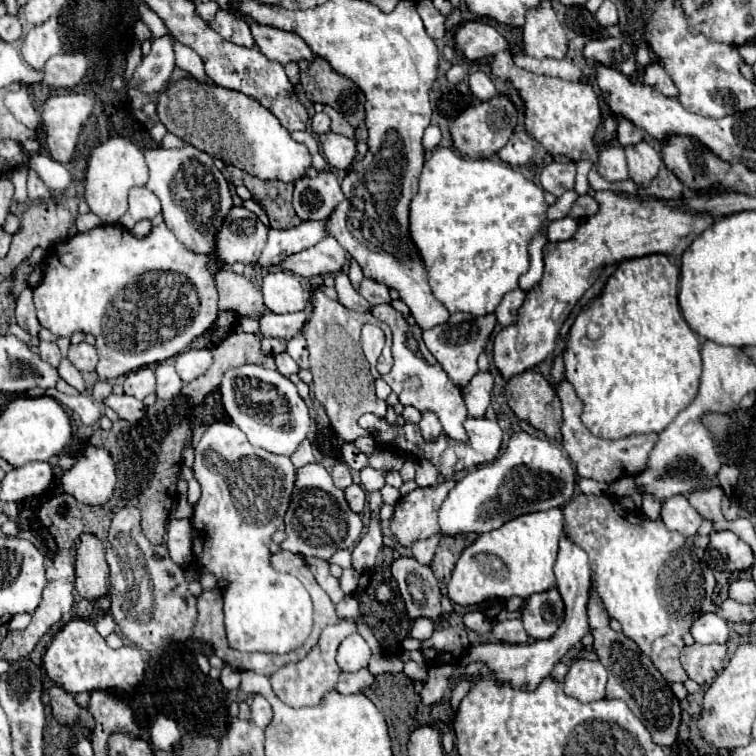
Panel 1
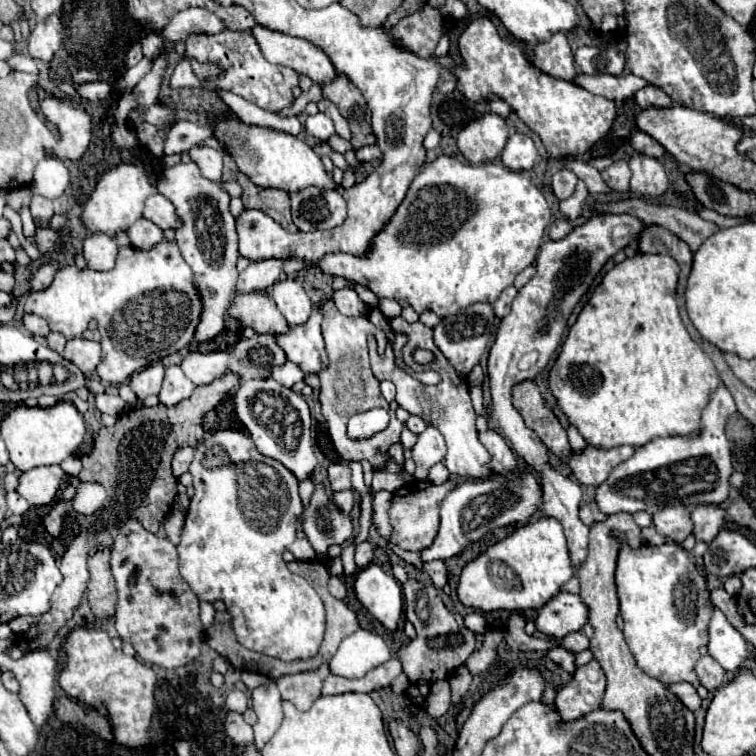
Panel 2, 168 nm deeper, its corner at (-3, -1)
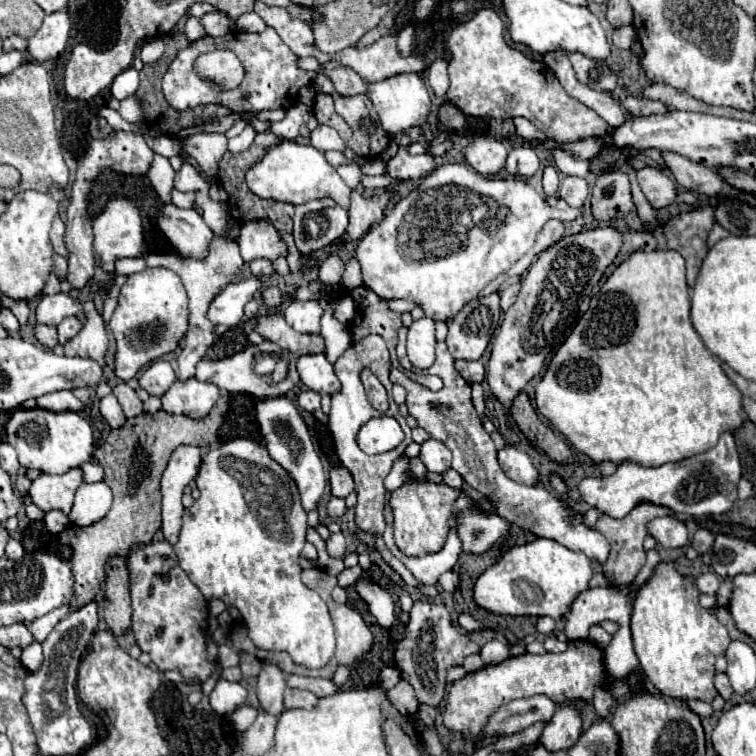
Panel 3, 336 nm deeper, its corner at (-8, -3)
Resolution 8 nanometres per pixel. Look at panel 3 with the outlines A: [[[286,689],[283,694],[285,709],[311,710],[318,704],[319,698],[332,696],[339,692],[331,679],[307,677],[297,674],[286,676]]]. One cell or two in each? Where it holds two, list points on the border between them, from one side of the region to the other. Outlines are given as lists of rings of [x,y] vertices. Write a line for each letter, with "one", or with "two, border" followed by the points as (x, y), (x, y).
A: two, border (287, 687), (311, 691), (318, 698)

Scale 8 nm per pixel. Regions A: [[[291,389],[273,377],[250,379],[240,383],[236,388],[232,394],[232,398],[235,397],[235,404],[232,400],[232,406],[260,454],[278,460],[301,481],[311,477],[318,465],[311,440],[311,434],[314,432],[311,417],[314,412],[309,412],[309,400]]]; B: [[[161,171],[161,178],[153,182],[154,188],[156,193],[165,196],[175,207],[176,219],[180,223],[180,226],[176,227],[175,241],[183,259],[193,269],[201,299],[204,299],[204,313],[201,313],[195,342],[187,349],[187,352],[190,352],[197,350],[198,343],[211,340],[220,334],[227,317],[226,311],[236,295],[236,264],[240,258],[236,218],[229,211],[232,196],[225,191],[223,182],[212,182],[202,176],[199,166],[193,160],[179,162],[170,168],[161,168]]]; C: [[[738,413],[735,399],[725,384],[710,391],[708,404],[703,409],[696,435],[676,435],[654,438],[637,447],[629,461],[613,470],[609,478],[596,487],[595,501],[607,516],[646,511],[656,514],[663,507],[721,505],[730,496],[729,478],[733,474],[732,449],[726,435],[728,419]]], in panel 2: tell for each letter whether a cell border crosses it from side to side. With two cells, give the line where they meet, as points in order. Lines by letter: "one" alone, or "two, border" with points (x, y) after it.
A: one
B: one
C: one

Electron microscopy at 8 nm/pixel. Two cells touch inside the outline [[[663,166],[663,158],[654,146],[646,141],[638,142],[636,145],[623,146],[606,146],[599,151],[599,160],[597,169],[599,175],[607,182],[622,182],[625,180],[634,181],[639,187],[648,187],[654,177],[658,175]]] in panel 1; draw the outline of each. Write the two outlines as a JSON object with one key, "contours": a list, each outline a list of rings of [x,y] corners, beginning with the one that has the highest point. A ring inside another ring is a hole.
{"contours":[[[[646,141],[625,147],[629,178],[639,187],[648,187],[663,166],[663,158]]],[[[606,146],[599,151],[597,164],[599,175],[607,182],[622,182],[628,180],[629,170],[625,148],[623,146]]]]}

